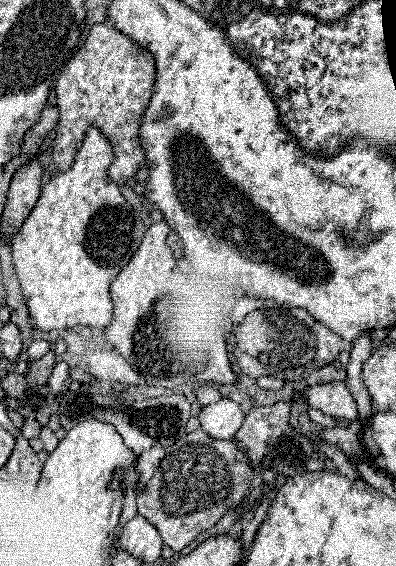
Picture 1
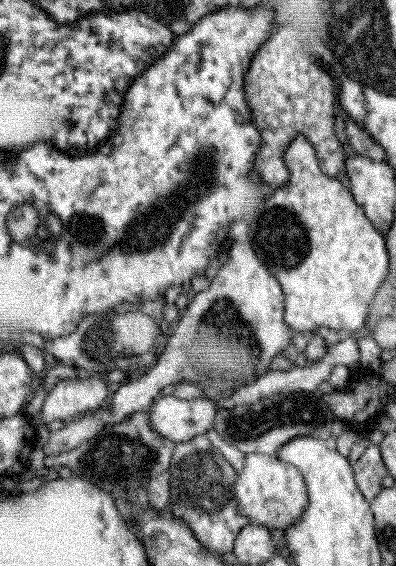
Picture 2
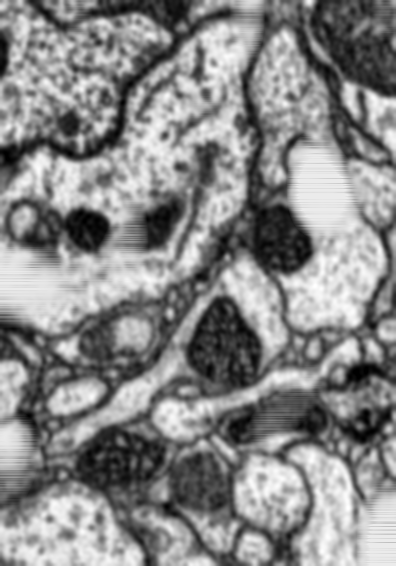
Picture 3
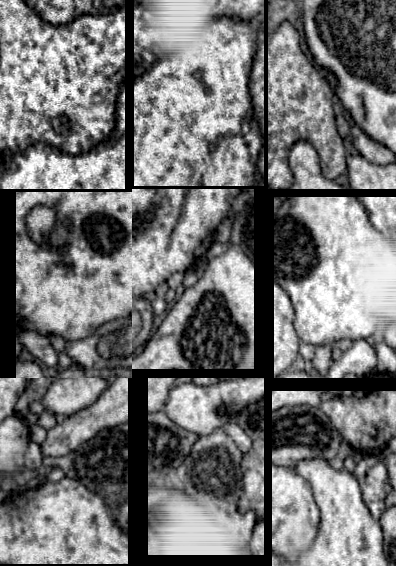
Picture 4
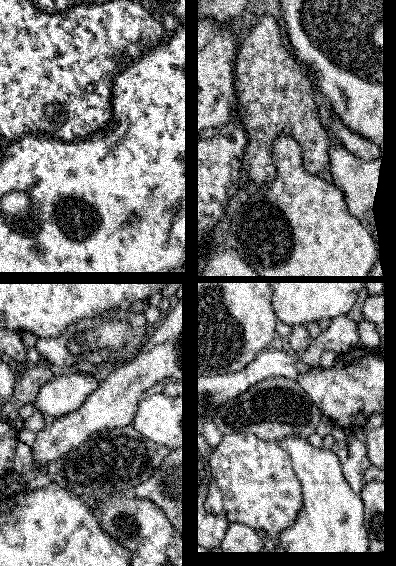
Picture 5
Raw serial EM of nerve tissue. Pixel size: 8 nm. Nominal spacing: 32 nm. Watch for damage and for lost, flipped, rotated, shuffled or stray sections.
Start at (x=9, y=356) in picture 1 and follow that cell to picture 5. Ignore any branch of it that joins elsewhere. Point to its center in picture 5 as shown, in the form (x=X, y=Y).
(x=376, y=309)

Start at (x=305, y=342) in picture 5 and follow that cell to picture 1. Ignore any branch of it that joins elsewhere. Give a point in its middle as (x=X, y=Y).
(x=75, y=345)

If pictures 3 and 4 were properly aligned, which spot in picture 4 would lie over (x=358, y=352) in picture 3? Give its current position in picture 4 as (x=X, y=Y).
(x=368, y=360)

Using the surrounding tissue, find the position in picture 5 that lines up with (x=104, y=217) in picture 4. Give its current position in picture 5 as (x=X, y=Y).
(x=76, y=202)

